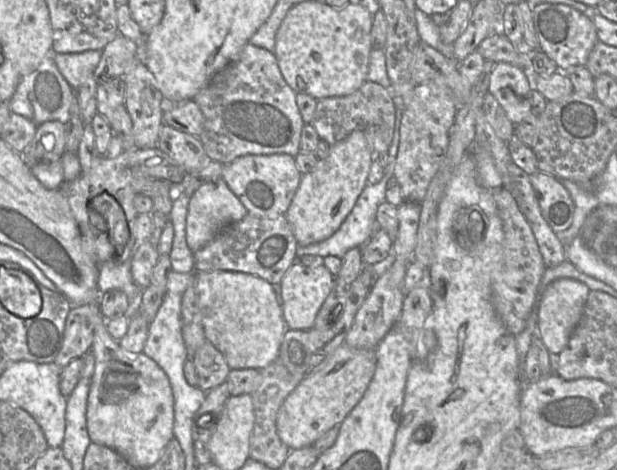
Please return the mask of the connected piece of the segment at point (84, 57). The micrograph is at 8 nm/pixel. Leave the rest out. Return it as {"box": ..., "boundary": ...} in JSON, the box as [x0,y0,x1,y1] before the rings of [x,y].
{"box":[54,50,102,91],"boundary":[[[87,50],[78,53],[54,53],[60,73],[76,91],[97,67],[102,50]]]}

